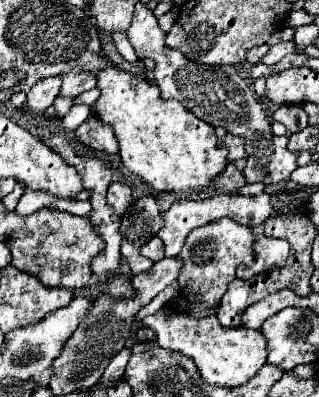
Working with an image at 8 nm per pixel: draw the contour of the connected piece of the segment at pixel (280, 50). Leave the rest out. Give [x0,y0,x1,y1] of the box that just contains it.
[261,40,297,64]

